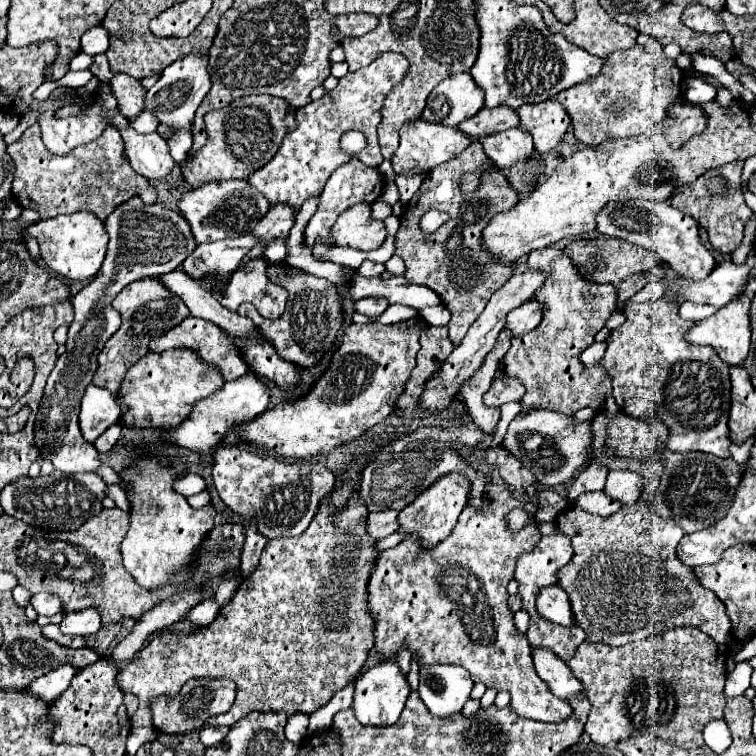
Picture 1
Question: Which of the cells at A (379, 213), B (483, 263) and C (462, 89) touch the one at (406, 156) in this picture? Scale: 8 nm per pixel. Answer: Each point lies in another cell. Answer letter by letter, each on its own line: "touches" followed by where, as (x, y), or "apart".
A: apart
B: touches (449, 159)
C: touches (438, 123)

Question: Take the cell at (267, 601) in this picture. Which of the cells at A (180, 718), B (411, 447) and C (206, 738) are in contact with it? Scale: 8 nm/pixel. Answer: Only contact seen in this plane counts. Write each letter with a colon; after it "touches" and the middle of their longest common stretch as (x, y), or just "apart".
A: touches (186, 683)
B: touches (363, 501)
C: touches (218, 725)

